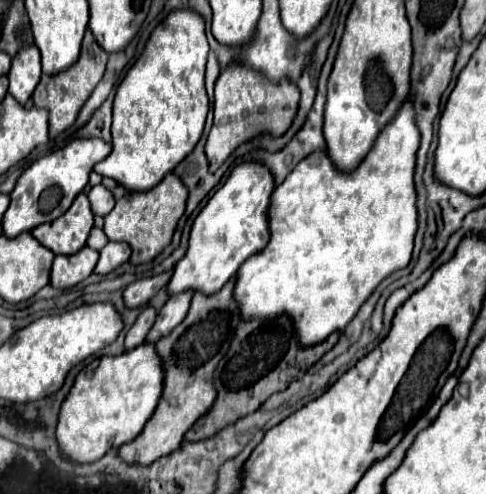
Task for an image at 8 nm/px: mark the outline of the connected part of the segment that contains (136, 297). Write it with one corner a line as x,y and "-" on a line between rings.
167,270
167,272
161,272
157,276
151,276
151,278
141,278
133,284
129,284
123,292
123,298
125,298
125,304
129,308
137,308
137,306
143,306
147,304
163,286
167,286
167,282
171,280
171,274
173,270

